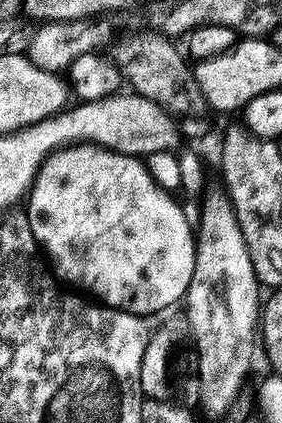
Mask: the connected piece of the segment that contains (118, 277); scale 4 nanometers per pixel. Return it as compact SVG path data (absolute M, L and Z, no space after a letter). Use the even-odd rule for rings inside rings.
M73 143L68 147L61 147L49 154L41 162L41 168L37 171L37 176L33 178L32 186L27 194L29 201L29 229L32 240L36 241L42 250L45 249L61 264L61 269L69 273L73 269L73 253L77 256L77 261L81 264L81 281L87 288L93 289L92 296L100 299L111 309L121 309L124 313L140 313L150 315L157 313L160 309L165 309L168 305L180 302L189 291L191 275L195 267L195 233L189 230L189 221L185 218L185 213L173 202L174 194L157 184L157 180L149 173L149 166L144 160L136 156L129 156L125 153L118 153L115 149L98 147L93 143Z

